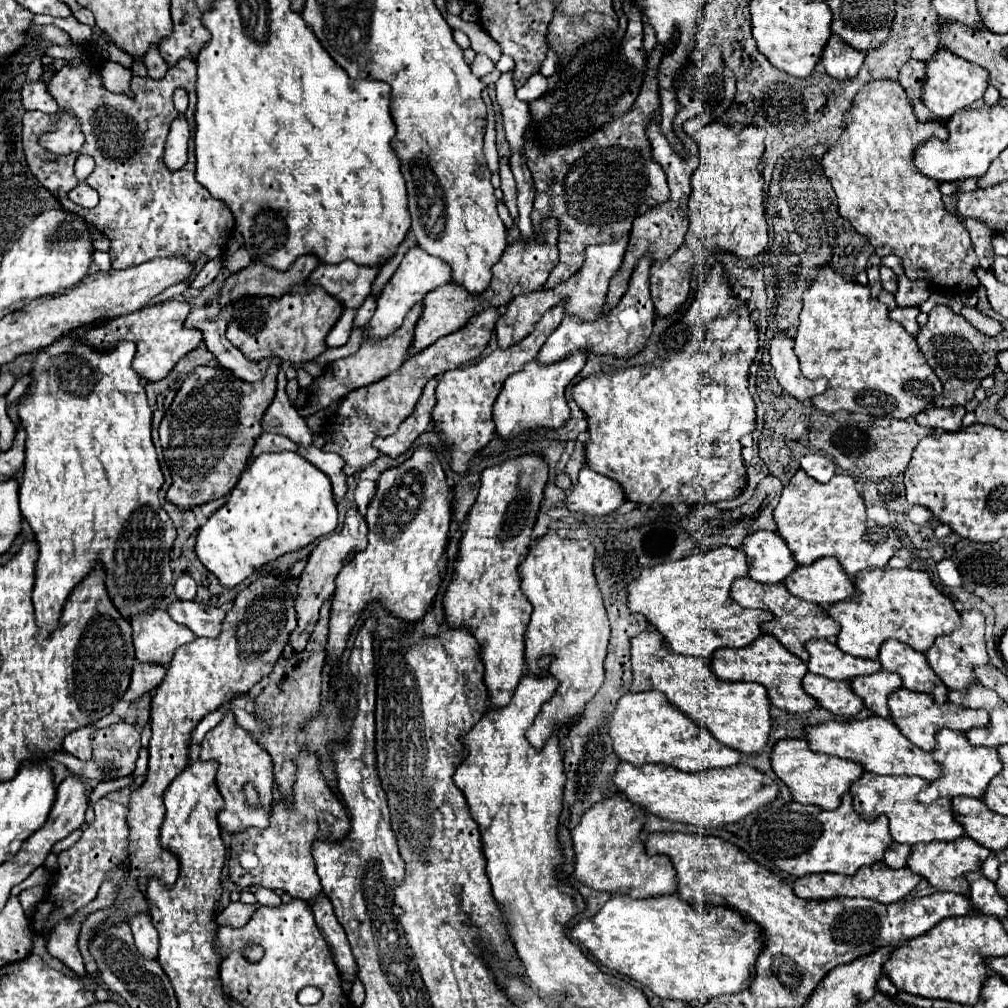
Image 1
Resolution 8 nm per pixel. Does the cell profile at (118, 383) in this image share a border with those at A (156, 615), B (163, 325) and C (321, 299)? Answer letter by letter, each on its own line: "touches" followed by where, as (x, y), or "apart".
A: touches (141, 612)
B: touches (113, 346)
C: apart

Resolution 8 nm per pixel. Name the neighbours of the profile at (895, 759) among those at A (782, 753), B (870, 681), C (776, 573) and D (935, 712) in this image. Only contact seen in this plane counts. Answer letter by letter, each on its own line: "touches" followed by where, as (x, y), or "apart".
A: touches (833, 755)
B: touches (880, 715)
C: apart
D: touches (907, 737)

